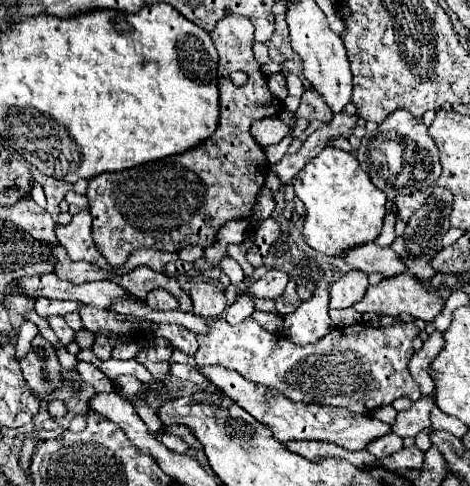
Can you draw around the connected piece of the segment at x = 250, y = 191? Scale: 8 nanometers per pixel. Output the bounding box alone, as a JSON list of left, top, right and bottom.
[89,16,283,268]

